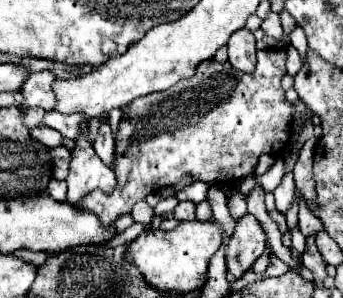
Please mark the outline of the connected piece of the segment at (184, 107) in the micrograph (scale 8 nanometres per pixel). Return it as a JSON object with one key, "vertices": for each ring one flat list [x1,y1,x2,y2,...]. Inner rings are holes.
{"vertices":[[261,49,257,51,257,65,253,73,235,71,229,65,217,69,217,61,209,59,197,67,195,77,183,79,167,91,139,97,129,105,129,121,119,123,115,137,117,165,113,173,117,177,117,187,113,193,93,191,89,197,83,197,81,209,97,213,105,225,115,223,121,215,131,213,133,205,145,199,149,193,155,193,163,187,175,185,183,175,193,175,197,181,217,185,221,181,237,181,255,171,257,159,263,153,279,155,291,139,291,121,295,115,293,103,285,99,281,79,285,75,287,53,283,49]]}

